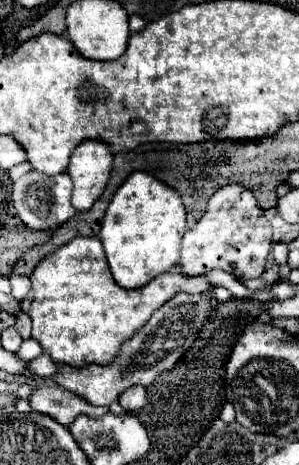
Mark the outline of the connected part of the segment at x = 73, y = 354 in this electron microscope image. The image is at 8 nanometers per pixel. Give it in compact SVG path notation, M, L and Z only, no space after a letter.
M76 236L70 240L66 246L58 248L58 252L48 254L30 274L32 280L32 290L30 296L22 300L22 312L26 312L32 318L32 338L52 356L54 362L68 364L68 366L88 366L88 364L108 364L112 358L116 358L116 352L120 346L140 328L148 318L152 316L154 310L158 310L172 294L178 292L188 292L188 294L198 294L198 292L208 292L214 286L208 282L206 276L196 276L196 278L186 278L178 272L164 272L148 286L132 290L124 290L116 286L108 264L106 264L106 254L102 248L102 242L96 236Z

